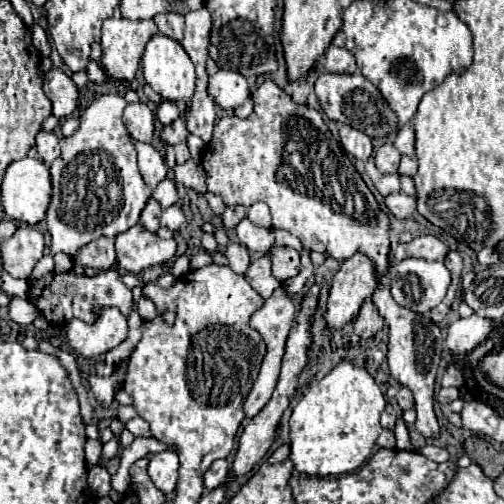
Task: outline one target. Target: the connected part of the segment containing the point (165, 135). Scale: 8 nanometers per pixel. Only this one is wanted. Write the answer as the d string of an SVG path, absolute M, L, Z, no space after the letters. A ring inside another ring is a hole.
M182 118L174 120L170 126L164 126L162 132L160 132L160 138L164 144L170 144L170 146L176 146L180 142L184 142L188 136L188 130L186 130L186 124Z

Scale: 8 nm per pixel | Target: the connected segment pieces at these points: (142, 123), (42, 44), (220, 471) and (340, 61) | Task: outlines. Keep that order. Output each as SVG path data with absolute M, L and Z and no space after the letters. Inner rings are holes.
M136 102L136 104L128 104L124 108L124 126L128 130L128 134L140 142L150 142L154 136L154 112L144 104L144 102Z
M34 24L34 26L30 28L30 32L32 32L32 42L34 42L34 46L40 50L40 54L42 54L44 58L48 58L48 56L50 56L50 42L48 42L48 36L46 36L44 28L42 28L40 24Z
M216 460L204 474L204 488L214 490L216 486L220 486L226 480L228 472L230 472L230 464L226 460Z
M330 46L328 52L324 54L324 70L334 74L354 74L356 72L354 54L348 52L346 48Z

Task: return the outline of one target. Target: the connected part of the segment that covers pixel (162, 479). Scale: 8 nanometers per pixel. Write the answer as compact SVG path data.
M160 452L150 456L148 476L164 494L172 494L178 480L178 456L174 452Z

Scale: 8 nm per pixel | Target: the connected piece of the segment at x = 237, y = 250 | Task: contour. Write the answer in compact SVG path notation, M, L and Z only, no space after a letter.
M228 244L226 246L226 258L230 262L230 268L238 274L244 274L246 268L250 266L250 256L248 256L248 250L242 246L242 244Z

